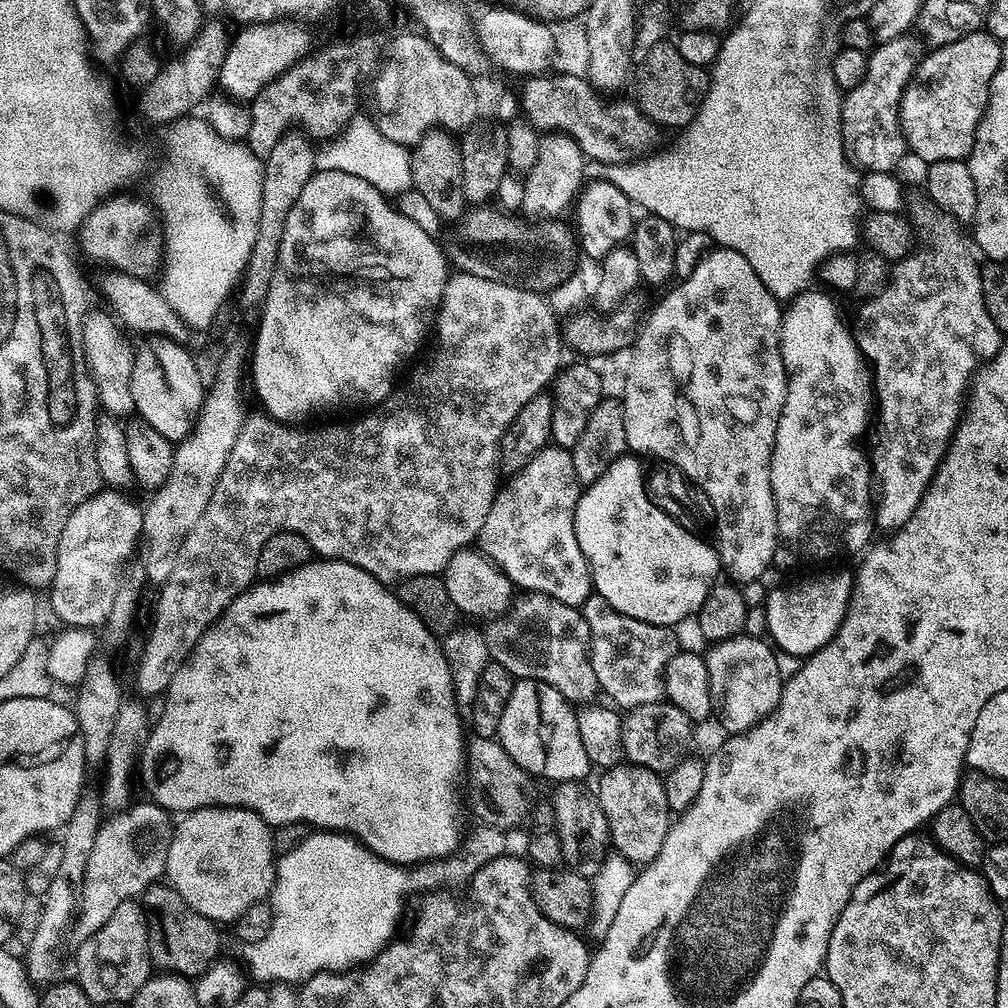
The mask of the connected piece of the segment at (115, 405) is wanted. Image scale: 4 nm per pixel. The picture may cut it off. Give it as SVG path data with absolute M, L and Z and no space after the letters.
M107 310L89 311L82 326L82 346L88 363L88 373L96 383L96 399L99 407L109 416L128 418L134 412L134 394L130 394L130 374L134 370L134 344L127 340L125 329L119 320Z

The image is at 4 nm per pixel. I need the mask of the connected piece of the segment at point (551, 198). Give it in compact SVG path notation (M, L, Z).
M563 132L541 135L537 161L523 177L525 186L523 211L532 218L556 218L564 214L560 212L566 211L567 208L569 211L585 183L585 163L586 157L578 142L574 142Z

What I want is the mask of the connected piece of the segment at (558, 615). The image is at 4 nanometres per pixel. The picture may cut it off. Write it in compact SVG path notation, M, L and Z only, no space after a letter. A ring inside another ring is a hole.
M524 592L505 612L483 625L488 655L514 678L537 680L554 686L573 705L595 701L598 685L588 657L590 630L580 608L571 608L541 592Z

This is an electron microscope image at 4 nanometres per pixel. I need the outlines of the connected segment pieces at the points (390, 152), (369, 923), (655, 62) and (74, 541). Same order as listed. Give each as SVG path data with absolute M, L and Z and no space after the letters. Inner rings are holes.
M356 114L345 124L338 135L327 139L316 151L317 171L341 170L370 182L379 192L395 196L411 189L412 165L409 149L400 143L392 142L378 130L375 121L368 115Z
M331 830L309 831L308 837L294 850L283 853L277 859L275 865L276 881L272 883L272 891L270 893L270 903L272 906L270 928L266 933L266 938L262 938L262 942L246 944L242 948L245 960L243 960L243 963L246 965L251 979L256 982L303 982L309 980L311 976L316 976L319 972L347 972L355 969L357 966L367 965L376 959L376 955L383 948L393 943L394 937L397 935L397 933L395 934L396 916L400 916L404 912L404 896L410 895L415 888L432 888L435 886L436 880L440 880L444 876L442 869L435 868L435 863L424 862L419 866L394 864L391 860L387 860L378 853L372 852L365 844L361 844L355 836L349 836L347 832L334 832Z
M662 41L652 48L635 69L634 102L639 111L657 127L677 127L676 129L682 130L698 114L700 101L708 91L709 79L709 73L705 69L684 61L682 54L678 54L675 43Z
M120 490L95 492L72 511L62 530L62 538L58 538L56 569L50 593L52 608L64 626L92 630L95 624L96 627L103 625L108 619L122 565L129 559L127 556L131 554L132 547L135 544L137 547L144 531L141 505L136 505L124 495L128 494Z

